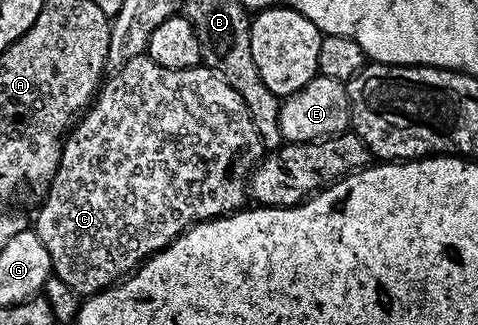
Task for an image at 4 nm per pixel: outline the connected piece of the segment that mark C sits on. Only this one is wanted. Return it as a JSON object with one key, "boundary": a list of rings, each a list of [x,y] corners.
{"boundary":[[[140,54],[117,68],[111,75],[114,76],[101,84],[100,94],[77,120],[73,130],[65,136],[62,158],[58,160],[58,172],[45,192],[46,200],[38,211],[36,224],[40,241],[44,241],[44,249],[48,249],[53,278],[58,278],[68,290],[75,291],[76,294],[82,295],[81,297],[89,297],[98,291],[113,287],[123,277],[131,274],[139,264],[149,259],[154,252],[165,249],[177,235],[182,235],[195,223],[204,223],[207,219],[218,219],[221,215],[232,215],[235,211],[243,210],[247,206],[252,168],[264,158],[264,148],[256,133],[256,125],[252,125],[252,117],[240,93],[236,93],[236,89],[232,89],[232,85],[228,85],[228,81],[224,81],[224,77],[217,75],[211,67],[199,65],[184,69],[168,69],[164,65],[156,65],[145,54]]]}

